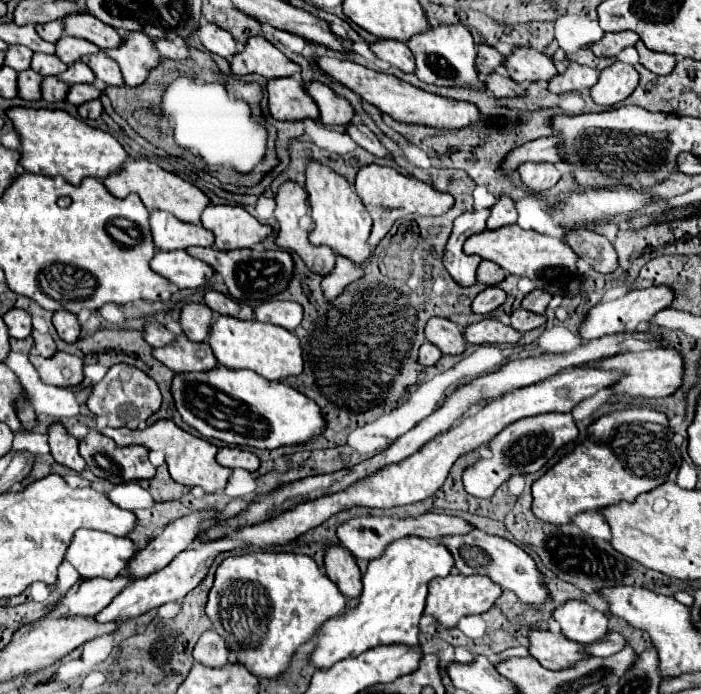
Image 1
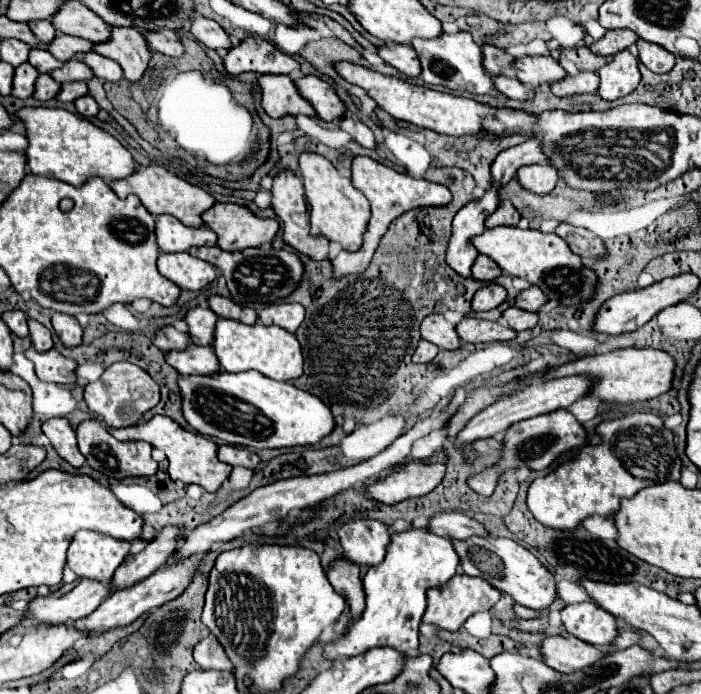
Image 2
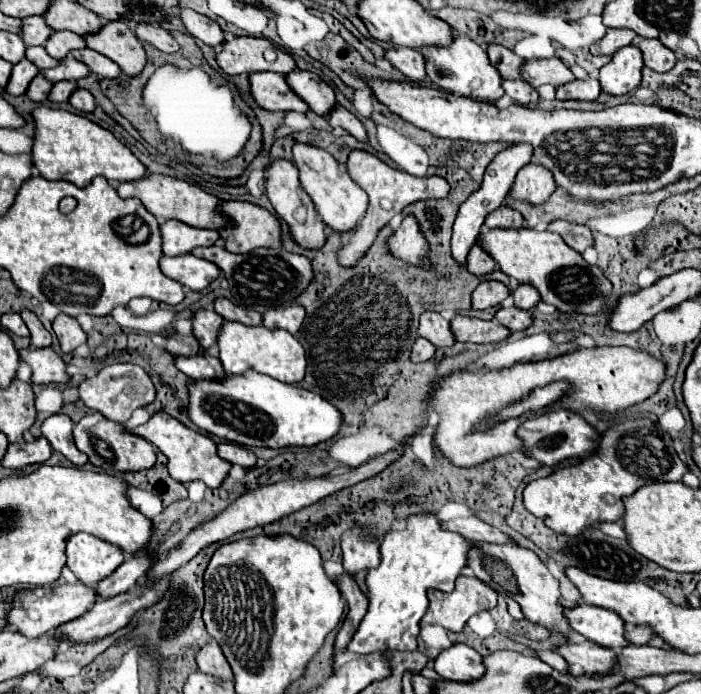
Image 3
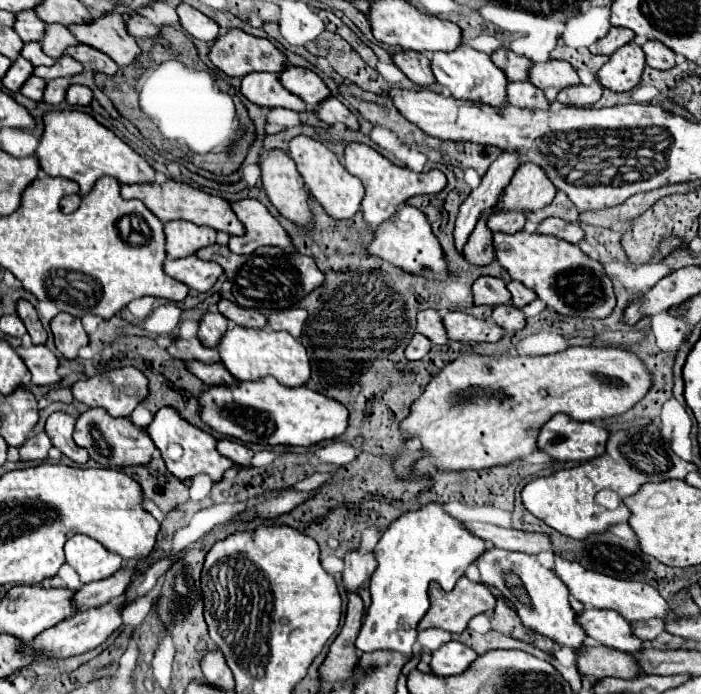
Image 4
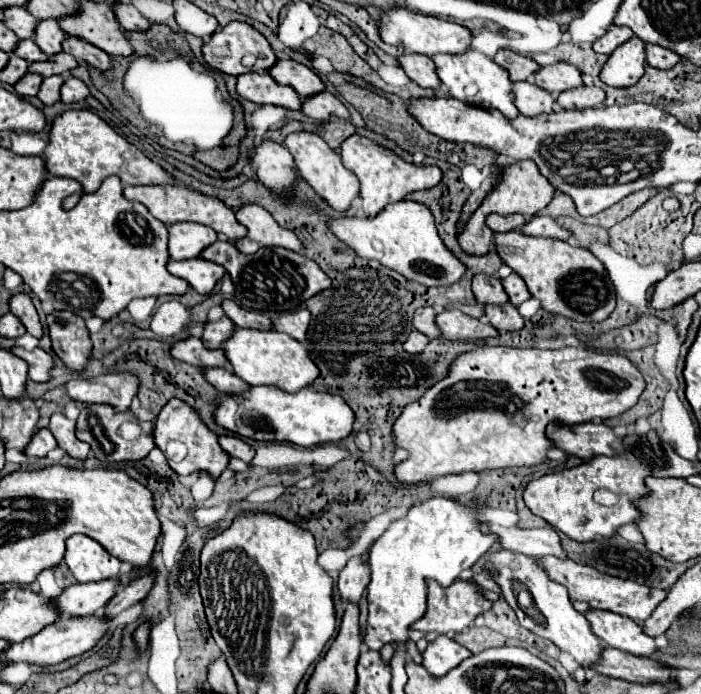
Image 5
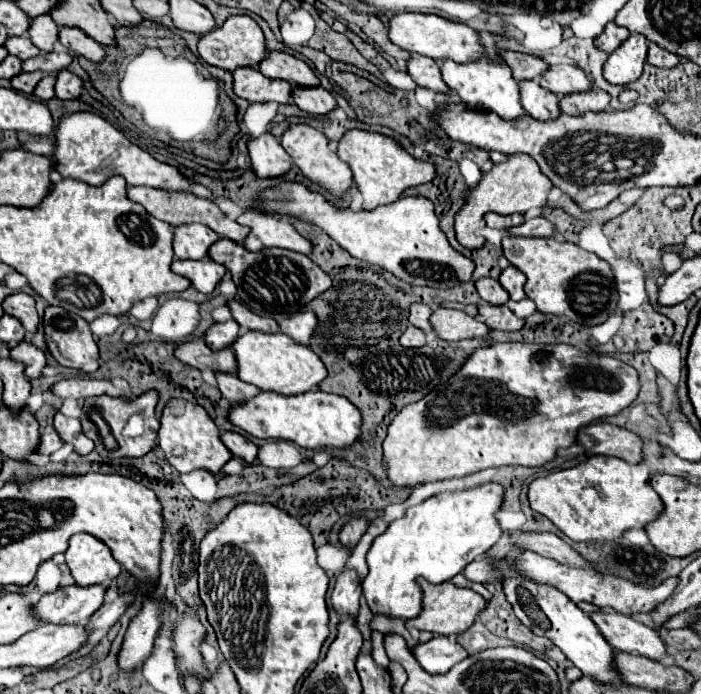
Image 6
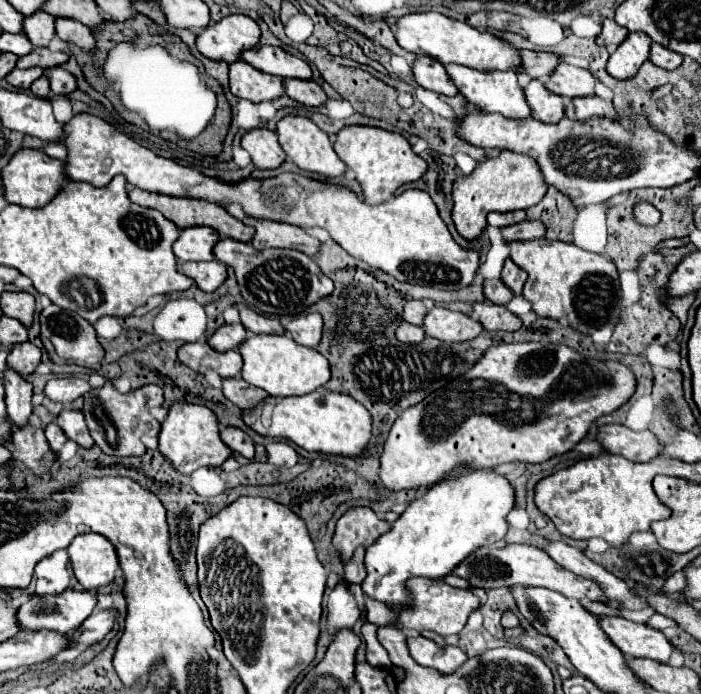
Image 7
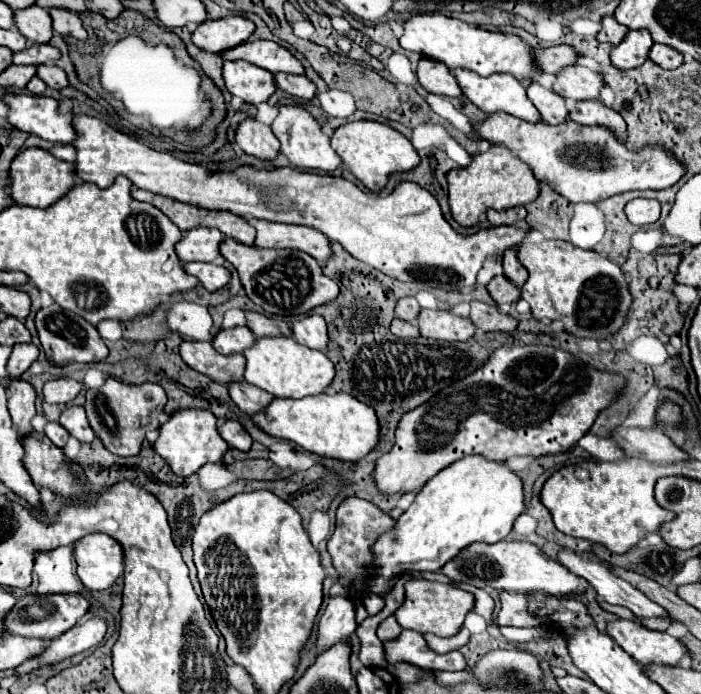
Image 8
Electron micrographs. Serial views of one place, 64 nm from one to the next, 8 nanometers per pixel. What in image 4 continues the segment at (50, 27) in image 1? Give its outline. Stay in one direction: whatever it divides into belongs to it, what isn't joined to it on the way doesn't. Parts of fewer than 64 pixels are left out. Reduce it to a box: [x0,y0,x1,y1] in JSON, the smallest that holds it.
[14,12,46,42]

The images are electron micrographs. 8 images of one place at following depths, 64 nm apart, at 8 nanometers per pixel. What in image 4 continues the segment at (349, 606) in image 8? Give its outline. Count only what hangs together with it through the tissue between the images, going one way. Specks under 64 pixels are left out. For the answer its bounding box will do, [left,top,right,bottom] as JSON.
[342,548,376,590]

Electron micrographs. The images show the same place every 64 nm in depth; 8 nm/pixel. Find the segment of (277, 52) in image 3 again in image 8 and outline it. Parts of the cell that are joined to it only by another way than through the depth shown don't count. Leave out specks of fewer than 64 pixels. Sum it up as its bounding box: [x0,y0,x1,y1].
[192,16,256,54]

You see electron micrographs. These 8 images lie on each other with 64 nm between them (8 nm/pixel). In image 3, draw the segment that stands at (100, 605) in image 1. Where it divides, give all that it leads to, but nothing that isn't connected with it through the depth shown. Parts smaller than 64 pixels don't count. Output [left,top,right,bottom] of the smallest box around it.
[8,582,98,636]

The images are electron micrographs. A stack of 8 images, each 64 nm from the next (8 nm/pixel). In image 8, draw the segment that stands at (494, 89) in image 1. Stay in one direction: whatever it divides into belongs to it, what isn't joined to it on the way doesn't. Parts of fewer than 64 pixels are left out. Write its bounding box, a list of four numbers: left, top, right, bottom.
[526,82,568,124]

